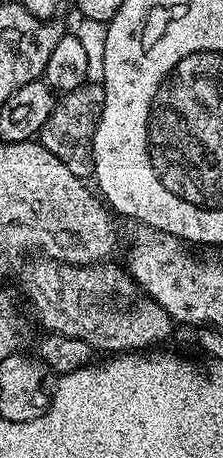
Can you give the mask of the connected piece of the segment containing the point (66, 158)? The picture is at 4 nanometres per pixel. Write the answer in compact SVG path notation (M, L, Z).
M86 82L70 92L62 92L57 96L57 104L51 110L51 118L43 122L39 133L39 143L51 150L71 174L82 178L93 175L93 135L97 129L97 123L103 110L105 101L105 86L102 84L91 84Z

